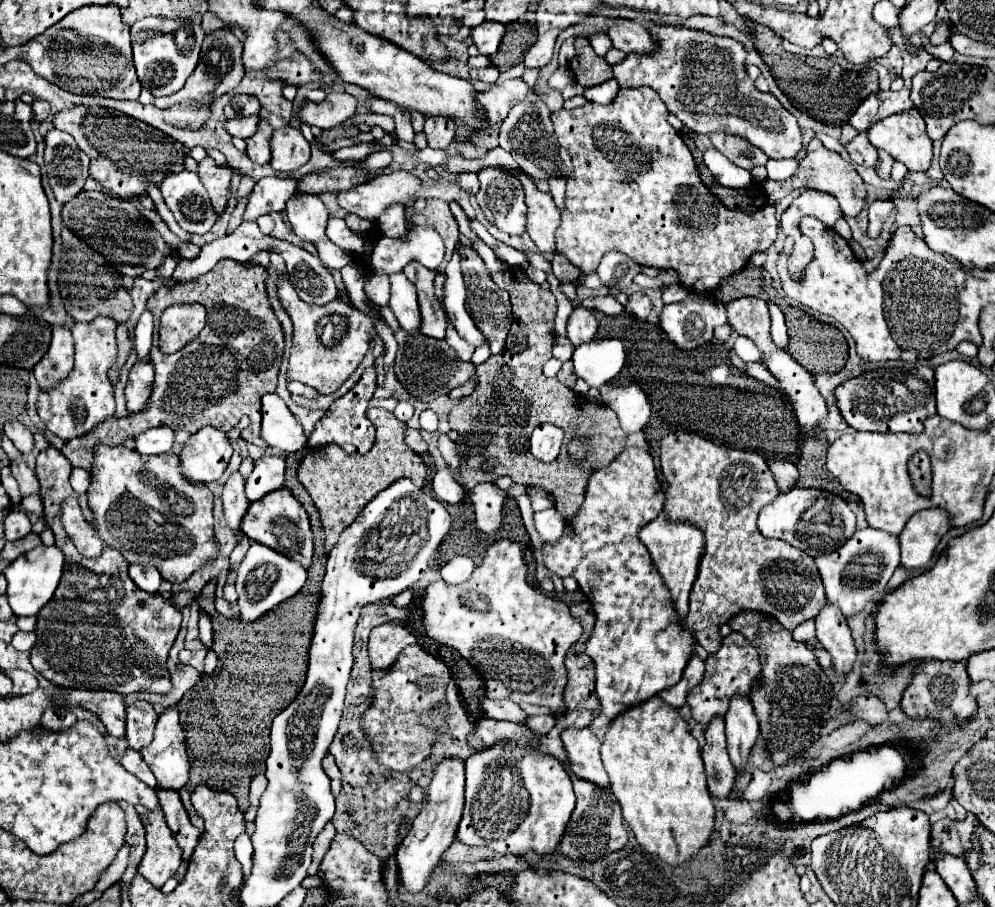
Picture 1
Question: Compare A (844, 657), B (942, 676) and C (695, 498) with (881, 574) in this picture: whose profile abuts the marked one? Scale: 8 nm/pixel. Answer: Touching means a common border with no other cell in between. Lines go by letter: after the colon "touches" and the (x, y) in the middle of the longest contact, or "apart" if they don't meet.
A: touches (838, 607)
B: apart
C: touches (820, 579)

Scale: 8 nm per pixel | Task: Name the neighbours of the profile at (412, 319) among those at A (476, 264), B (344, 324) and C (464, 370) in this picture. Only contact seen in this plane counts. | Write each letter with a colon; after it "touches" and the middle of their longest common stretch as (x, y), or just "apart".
A: apart
B: apart
C: touches (408, 330)

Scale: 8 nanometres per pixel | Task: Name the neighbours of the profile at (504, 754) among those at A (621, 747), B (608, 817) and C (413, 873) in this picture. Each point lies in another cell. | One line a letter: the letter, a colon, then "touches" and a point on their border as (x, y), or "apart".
A: apart
B: touches (571, 811)
C: touches (464, 800)

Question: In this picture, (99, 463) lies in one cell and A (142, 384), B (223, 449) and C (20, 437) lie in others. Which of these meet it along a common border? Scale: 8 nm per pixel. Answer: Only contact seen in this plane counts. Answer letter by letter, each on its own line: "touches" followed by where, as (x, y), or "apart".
A: apart
B: touches (183, 476)
C: apart

